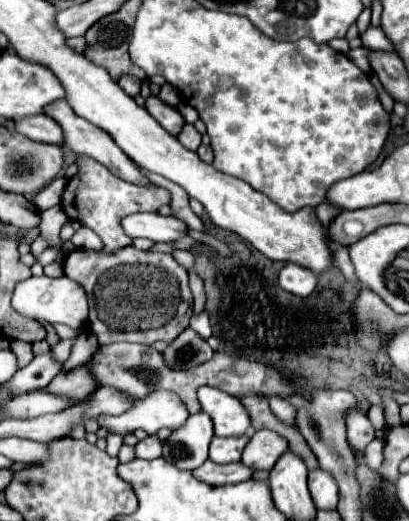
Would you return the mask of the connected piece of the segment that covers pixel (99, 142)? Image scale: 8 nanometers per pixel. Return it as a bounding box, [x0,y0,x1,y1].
[44,100,152,184]

